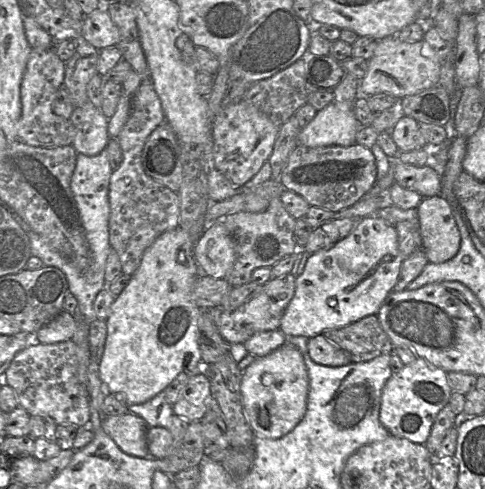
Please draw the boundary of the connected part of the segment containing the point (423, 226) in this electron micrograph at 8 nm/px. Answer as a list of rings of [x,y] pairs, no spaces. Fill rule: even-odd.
[[[440,195],[423,198],[417,207],[421,249],[429,263],[452,259],[460,248],[460,232],[450,204]]]

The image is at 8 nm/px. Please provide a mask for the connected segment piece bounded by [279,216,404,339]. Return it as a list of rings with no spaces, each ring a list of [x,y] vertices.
[[[367,216],[358,220],[345,238],[329,249],[309,256],[301,274],[296,277],[295,293],[281,318],[279,330],[286,337],[304,336],[309,339],[326,330],[341,328],[366,316],[377,315],[394,289],[403,260],[395,227],[378,216]]]

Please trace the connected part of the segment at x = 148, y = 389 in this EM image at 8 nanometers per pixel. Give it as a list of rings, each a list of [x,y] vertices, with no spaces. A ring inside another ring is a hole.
[[[181,227],[166,231],[144,251],[129,283],[114,299],[106,321],[107,336],[99,374],[106,391],[120,397],[127,405],[142,404],[163,392],[182,372],[193,375],[202,371],[203,361],[198,345],[198,316],[201,309],[191,299],[191,287],[200,270],[194,258],[195,242]],[[178,252],[185,252],[186,264],[177,261]]]

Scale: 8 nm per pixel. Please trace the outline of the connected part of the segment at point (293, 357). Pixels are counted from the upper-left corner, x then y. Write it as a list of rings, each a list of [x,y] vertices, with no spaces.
[[[285,343],[255,360],[242,372],[241,395],[249,425],[255,436],[278,439],[303,419],[307,409],[309,377],[301,352]]]

